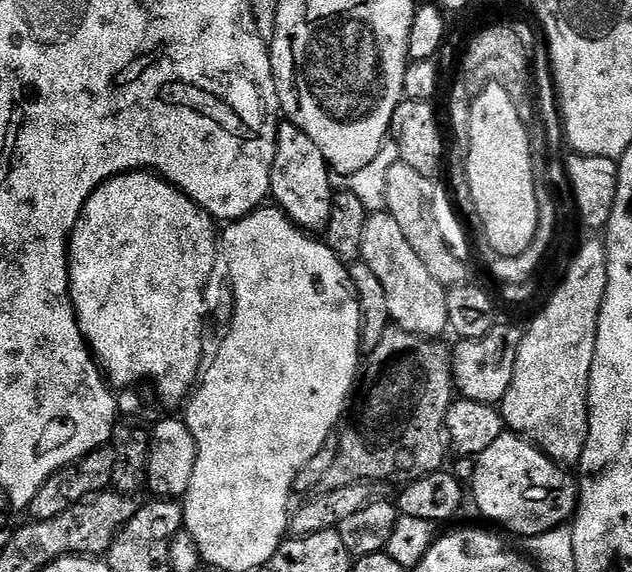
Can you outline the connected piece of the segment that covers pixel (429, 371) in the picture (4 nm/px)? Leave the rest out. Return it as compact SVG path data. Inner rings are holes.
M388 329L382 340L370 351L371 367L365 370L367 391L358 395L359 407L355 410L356 429L349 438L349 446L344 448L343 454L336 456L335 463L328 468L328 483L384 480L394 474L425 475L432 470L442 469L448 461L447 413L457 398L453 354L449 346L439 342L443 340L411 330Z

